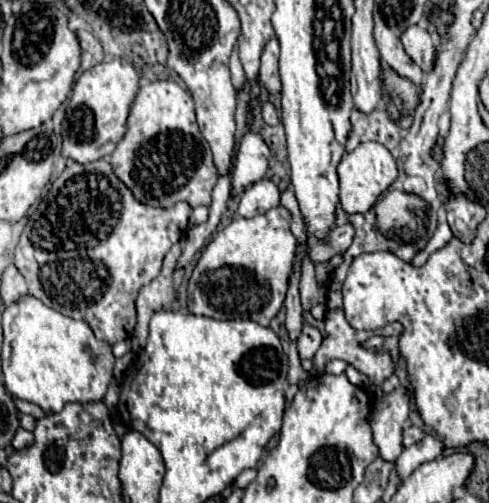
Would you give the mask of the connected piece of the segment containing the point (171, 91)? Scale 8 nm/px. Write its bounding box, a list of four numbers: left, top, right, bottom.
[109,81,219,207]

